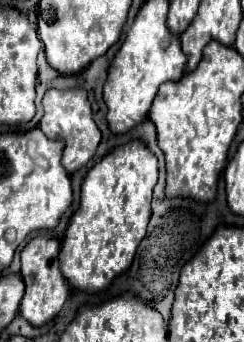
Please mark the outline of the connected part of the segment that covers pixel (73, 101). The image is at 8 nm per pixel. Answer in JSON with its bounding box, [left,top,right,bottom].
[39,88,101,172]

